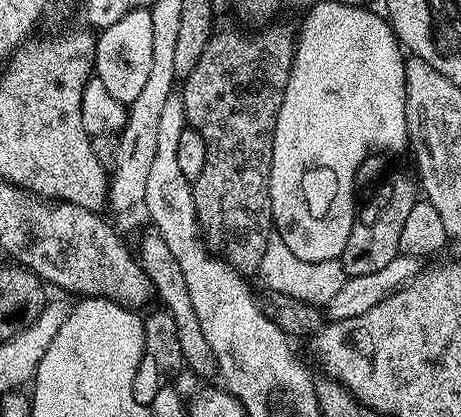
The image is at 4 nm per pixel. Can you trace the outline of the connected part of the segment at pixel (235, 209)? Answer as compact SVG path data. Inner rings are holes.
M271 21L255 29L258 30L255 34L245 34L242 30L215 29L196 68L192 68L192 72L180 86L187 127L200 132L206 153L204 168L192 184L202 241L206 243L211 254L221 258L243 276L257 275L264 260L264 248L268 248L268 240L274 230L270 199L272 140L276 116L280 112L292 68L296 41L295 27L278 21Z

